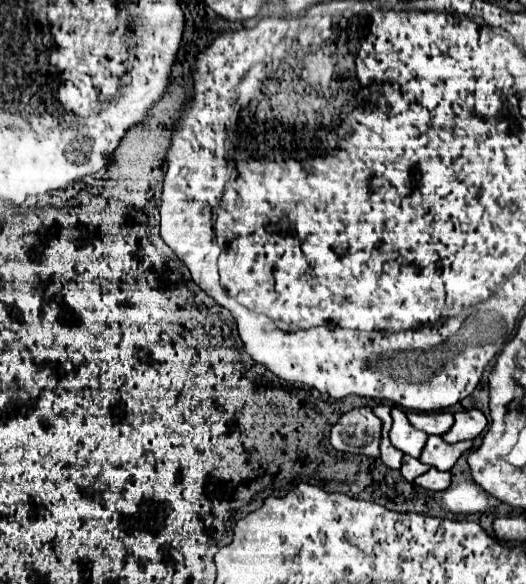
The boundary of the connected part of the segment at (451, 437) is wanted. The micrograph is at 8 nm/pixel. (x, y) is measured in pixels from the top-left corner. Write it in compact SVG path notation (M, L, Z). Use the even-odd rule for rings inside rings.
M479 410L457 412L455 414L455 424L441 438L449 444L461 442L461 440L473 440L475 436L479 436L483 432L485 426L487 426L487 418L483 416L483 412L479 412Z

